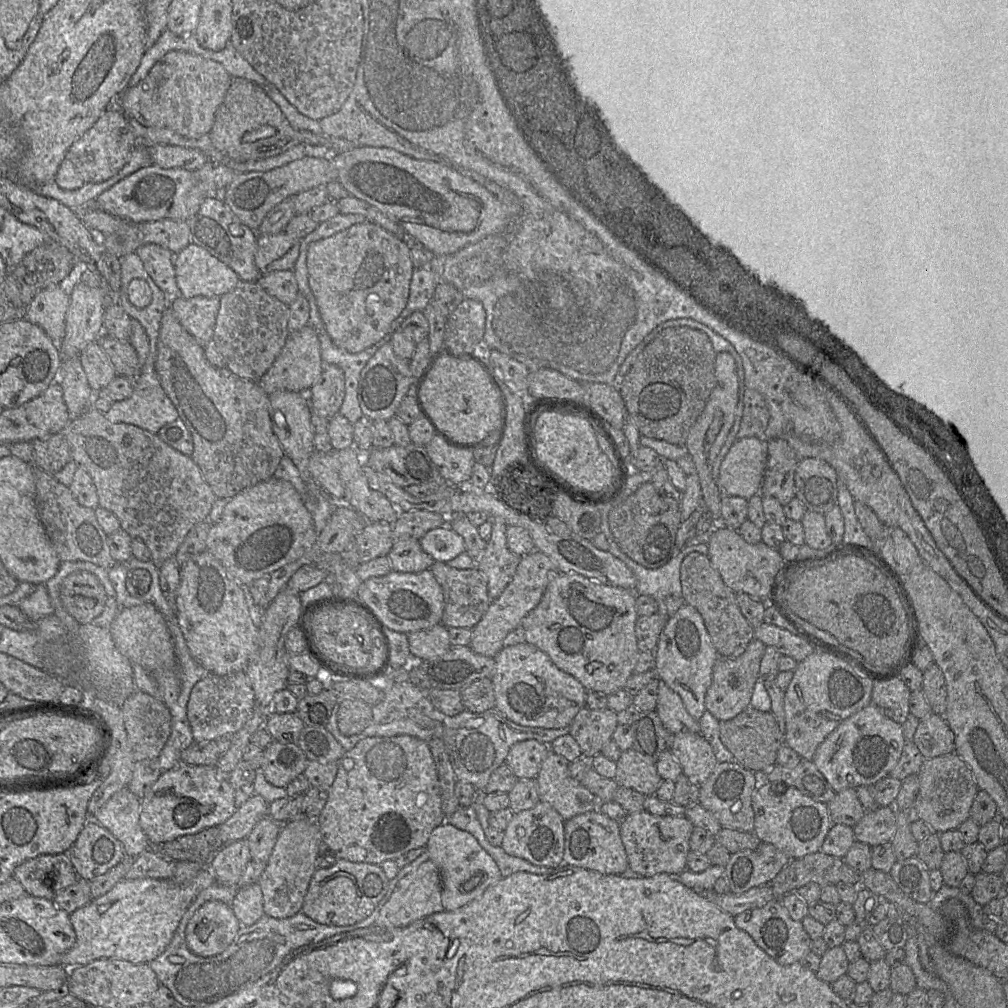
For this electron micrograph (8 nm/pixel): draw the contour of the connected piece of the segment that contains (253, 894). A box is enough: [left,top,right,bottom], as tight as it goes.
[231,883,263,926]

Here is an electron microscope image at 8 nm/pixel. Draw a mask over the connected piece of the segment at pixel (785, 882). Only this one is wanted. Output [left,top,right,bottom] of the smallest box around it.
[768,851,861,905]

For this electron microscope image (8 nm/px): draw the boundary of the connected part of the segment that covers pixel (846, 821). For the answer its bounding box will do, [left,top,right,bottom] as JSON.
[827,789,865,828]

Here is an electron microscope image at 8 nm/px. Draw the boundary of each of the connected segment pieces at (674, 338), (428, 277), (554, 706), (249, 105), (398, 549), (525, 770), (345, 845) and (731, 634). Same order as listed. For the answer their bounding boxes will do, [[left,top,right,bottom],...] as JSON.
[[618,327,716,445],[392,267,436,331],[491,642,587,729],[209,78,362,162],[387,538,434,573],[505,741,549,779],[318,734,446,865],[680,552,754,658]]

